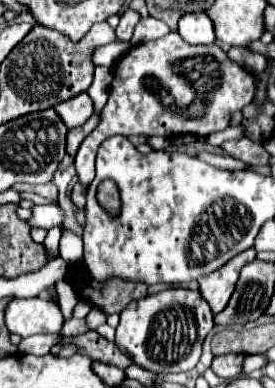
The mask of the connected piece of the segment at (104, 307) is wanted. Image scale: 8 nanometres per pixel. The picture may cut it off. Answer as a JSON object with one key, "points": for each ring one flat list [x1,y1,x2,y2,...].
{"points":[[84,265,72,267,72,285,78,299,88,301,92,307,106,315,120,313,130,301,146,297,146,283,132,283,120,277,108,277,106,281,94,281]]}

